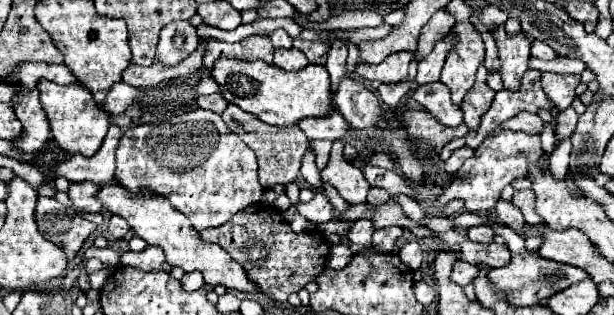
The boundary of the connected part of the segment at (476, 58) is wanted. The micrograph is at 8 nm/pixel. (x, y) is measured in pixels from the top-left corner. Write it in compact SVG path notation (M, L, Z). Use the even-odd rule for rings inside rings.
M458 22L454 32L458 34L458 46L448 54L440 82L450 88L452 102L460 106L466 92L474 84L478 66L484 62L484 42L480 32L470 22Z

